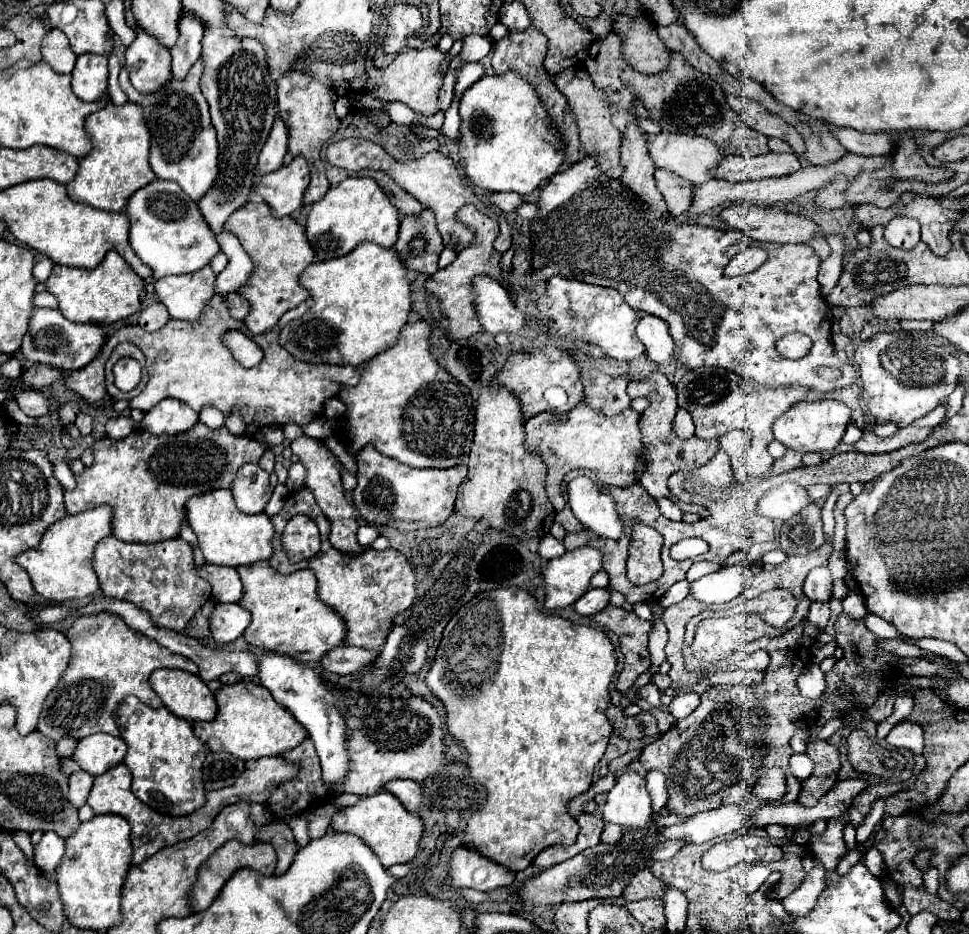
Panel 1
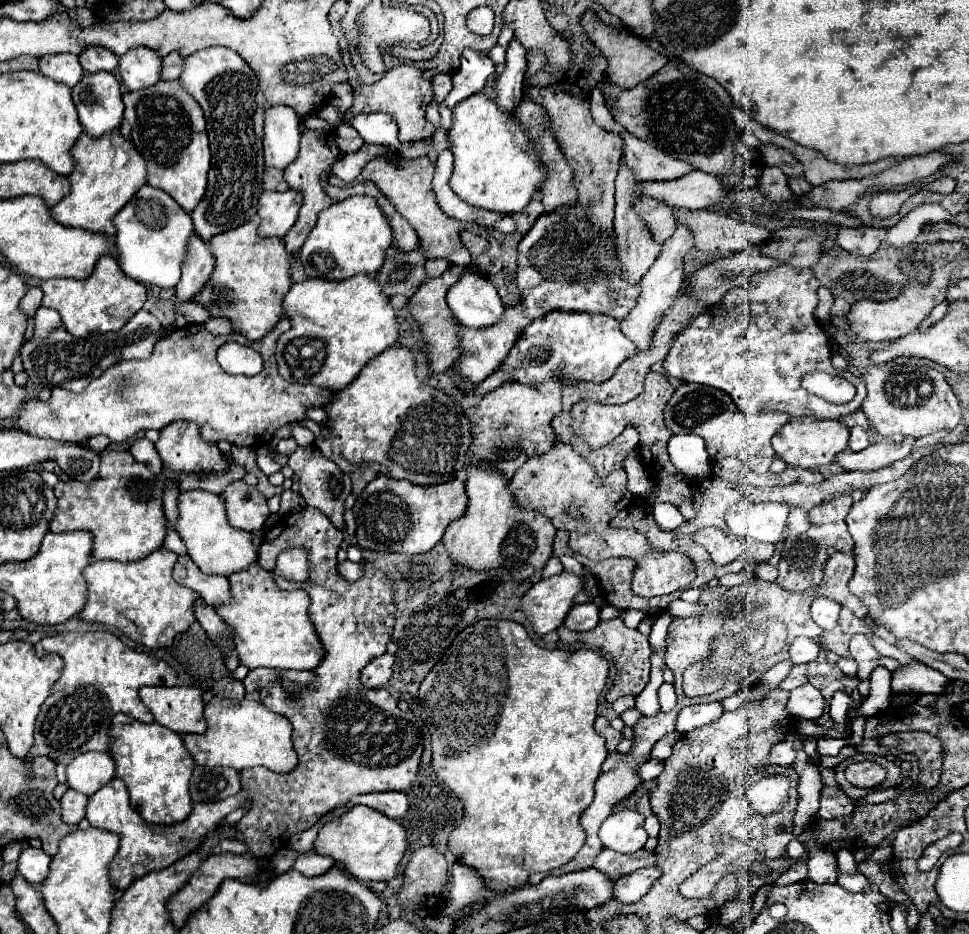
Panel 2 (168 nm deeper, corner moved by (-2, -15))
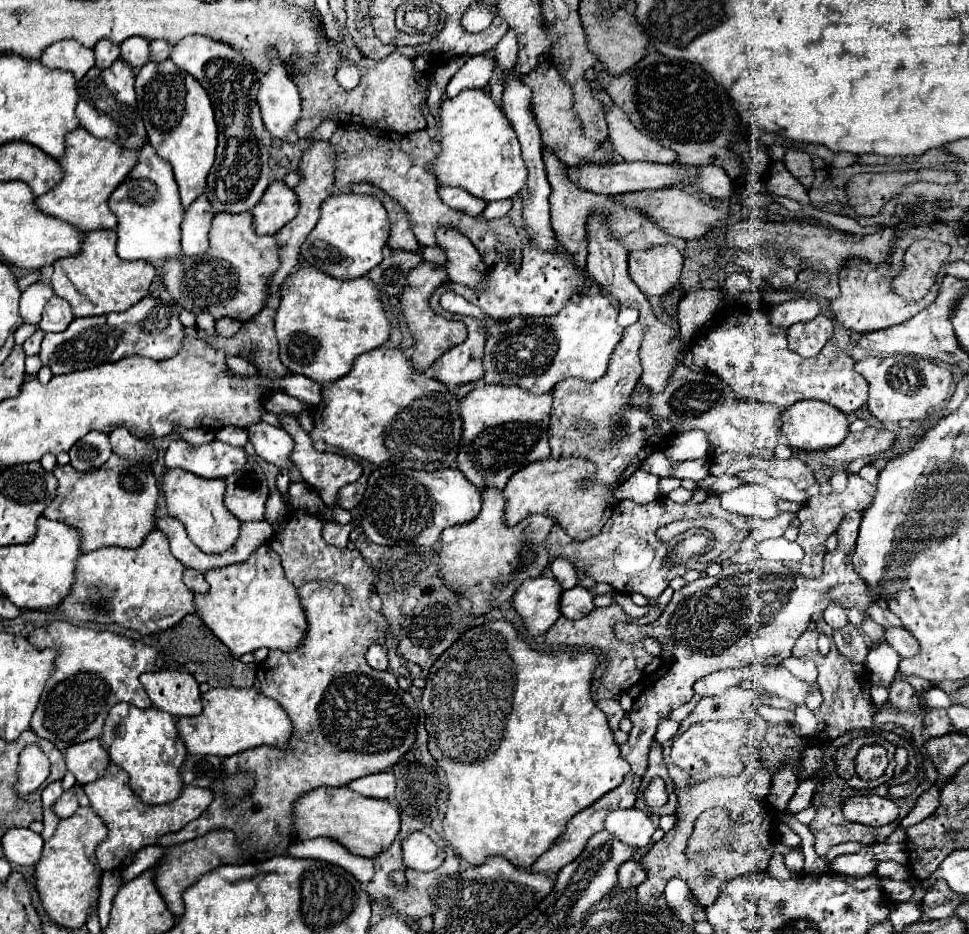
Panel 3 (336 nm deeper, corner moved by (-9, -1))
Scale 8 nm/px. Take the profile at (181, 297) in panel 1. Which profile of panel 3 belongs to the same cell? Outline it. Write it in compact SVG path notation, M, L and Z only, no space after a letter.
M198 196L198 202L186 208L182 222L182 250L186 256L206 254L210 250L208 232L212 216L214 214L210 202L206 202L206 196Z

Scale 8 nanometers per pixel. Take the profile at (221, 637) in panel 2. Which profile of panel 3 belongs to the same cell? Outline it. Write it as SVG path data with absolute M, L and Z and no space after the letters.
M186 568L184 570L184 584L194 592L194 594L206 594L208 592L208 584L204 580L204 576L196 570L190 570Z

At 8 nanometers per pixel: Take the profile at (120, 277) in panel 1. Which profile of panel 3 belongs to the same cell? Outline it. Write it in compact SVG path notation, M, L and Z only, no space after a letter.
M94 230L86 234L80 256L54 262L50 284L56 296L70 302L74 316L102 316L108 312L124 312L148 296L154 276L156 272L150 262L122 262L118 258L114 230Z

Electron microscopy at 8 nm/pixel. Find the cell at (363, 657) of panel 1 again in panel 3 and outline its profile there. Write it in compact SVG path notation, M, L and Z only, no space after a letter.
M372 644L366 652L366 660L374 670L386 670L388 668L388 648L384 644Z

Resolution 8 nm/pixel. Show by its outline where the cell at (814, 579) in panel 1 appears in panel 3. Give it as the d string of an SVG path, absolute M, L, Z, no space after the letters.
M830 602L828 608L824 610L824 620L826 620L834 630L838 630L838 628L842 628L842 626L846 624L846 612L844 612L844 608L842 608L838 602Z

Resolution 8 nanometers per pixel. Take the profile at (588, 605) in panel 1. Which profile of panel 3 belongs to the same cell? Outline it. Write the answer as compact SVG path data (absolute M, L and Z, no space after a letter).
M574 586L566 590L566 594L562 596L562 614L566 618L578 620L590 614L592 610L594 610L594 592L590 592L588 588Z

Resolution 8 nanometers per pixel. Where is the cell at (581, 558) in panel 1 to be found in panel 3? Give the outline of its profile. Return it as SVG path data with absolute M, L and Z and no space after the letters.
M538 576L526 580L514 594L512 602L516 612L524 618L526 628L532 636L548 632L548 628L562 616L560 598L562 584L550 576Z

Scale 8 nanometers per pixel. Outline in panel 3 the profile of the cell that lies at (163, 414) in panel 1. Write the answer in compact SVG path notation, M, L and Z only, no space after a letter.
M172 440L166 450L166 468L182 468L202 478L228 478L246 464L244 448L212 440L192 448L186 440Z

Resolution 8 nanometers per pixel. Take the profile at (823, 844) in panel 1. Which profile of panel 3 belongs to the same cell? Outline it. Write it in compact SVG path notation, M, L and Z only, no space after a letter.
M874 874L874 876L880 880L882 890L886 890L886 896L888 896L892 902L906 902L906 900L912 898L914 890L912 890L912 886L910 886L908 882L896 882L896 880L892 880L892 878L878 876L878 874Z

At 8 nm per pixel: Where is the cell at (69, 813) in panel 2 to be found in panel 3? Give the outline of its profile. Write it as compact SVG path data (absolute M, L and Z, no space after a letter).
M72 786L70 790L66 790L62 794L62 798L54 804L54 812L58 818L68 818L78 810L78 796L76 796L76 786Z

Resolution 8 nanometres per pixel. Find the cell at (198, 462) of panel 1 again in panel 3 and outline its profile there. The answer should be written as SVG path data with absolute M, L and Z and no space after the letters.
M112 454L102 468L82 474L66 464L56 466L54 476L58 478L58 494L44 516L74 526L82 536L82 552L92 552L102 546L138 548L146 534L156 528L160 492L152 468L146 462L130 462Z

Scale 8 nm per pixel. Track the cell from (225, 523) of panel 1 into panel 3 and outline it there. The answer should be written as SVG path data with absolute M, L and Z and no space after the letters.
M166 470L162 490L164 490L168 514L184 524L190 540L202 552L222 554L236 544L236 540L240 536L242 522L238 522L238 518L224 506L226 482L222 478L206 480L202 476L186 472L186 470Z

